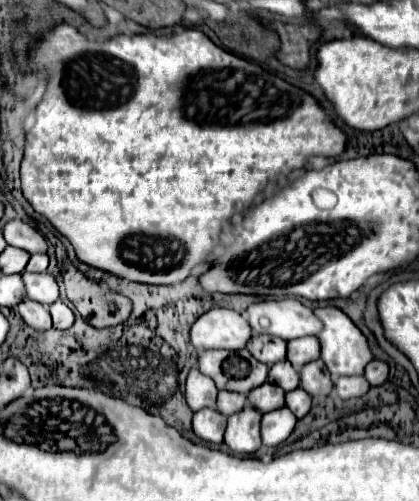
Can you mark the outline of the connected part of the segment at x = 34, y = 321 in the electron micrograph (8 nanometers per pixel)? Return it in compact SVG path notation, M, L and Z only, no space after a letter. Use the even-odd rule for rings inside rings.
M24 300L18 304L18 312L24 318L24 322L28 326L32 326L34 330L48 330L52 328L52 318L46 306L42 306L40 302L34 300Z

